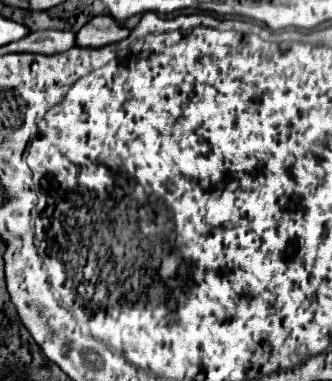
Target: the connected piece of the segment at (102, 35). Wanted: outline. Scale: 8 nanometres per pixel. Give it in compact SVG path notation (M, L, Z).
M95 16L77 32L77 46L107 46L129 36L129 28L119 24L113 16Z

